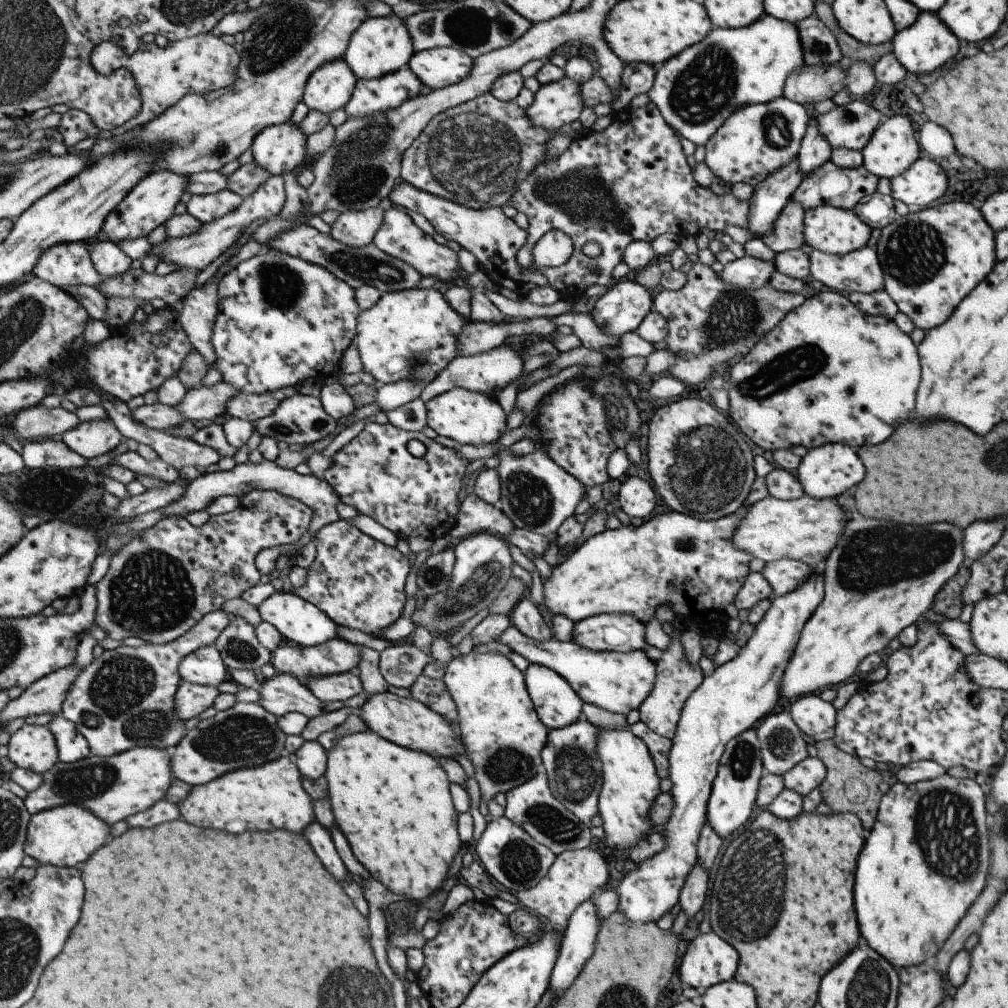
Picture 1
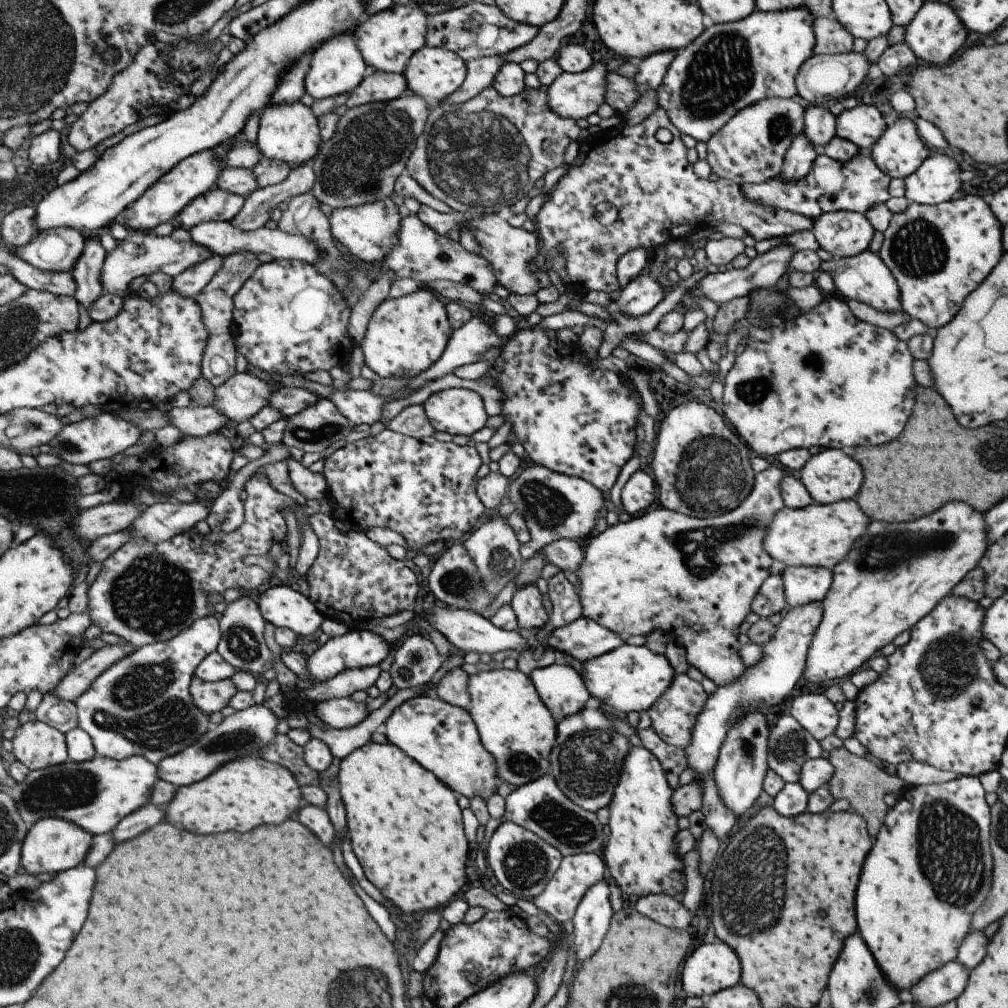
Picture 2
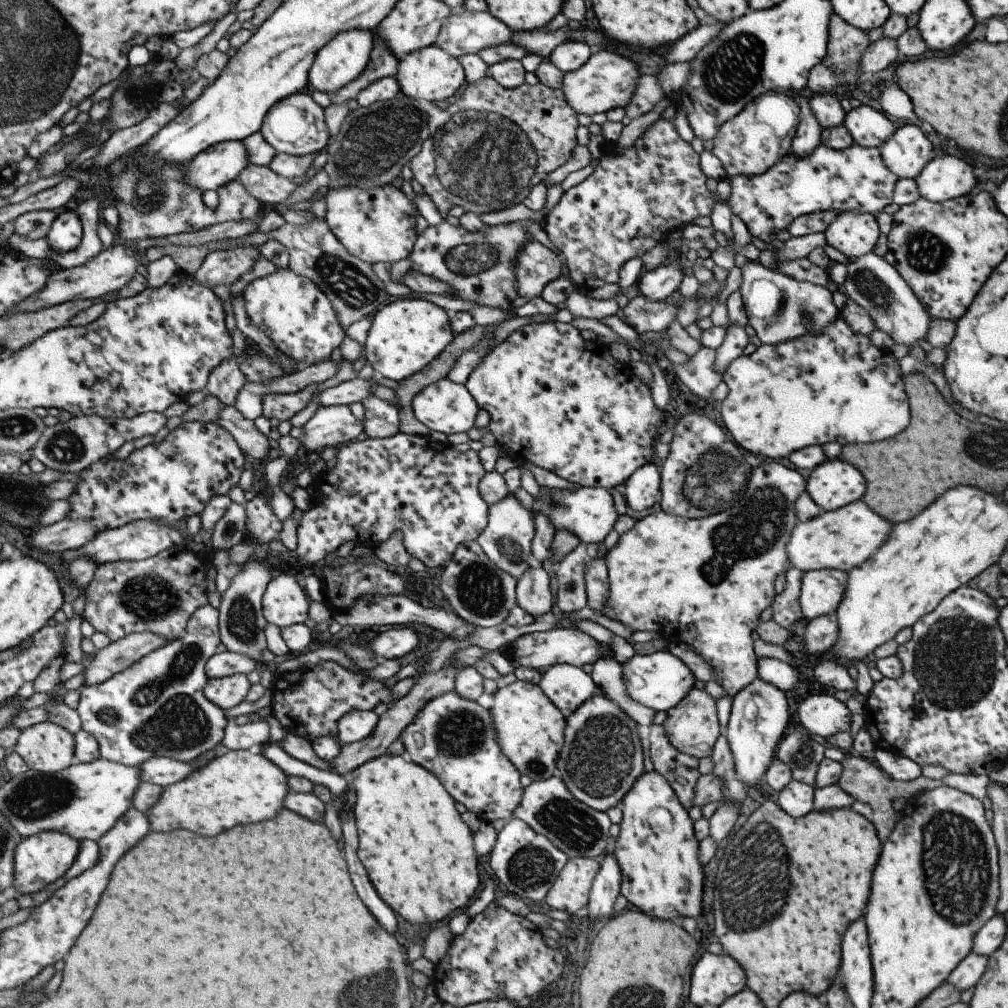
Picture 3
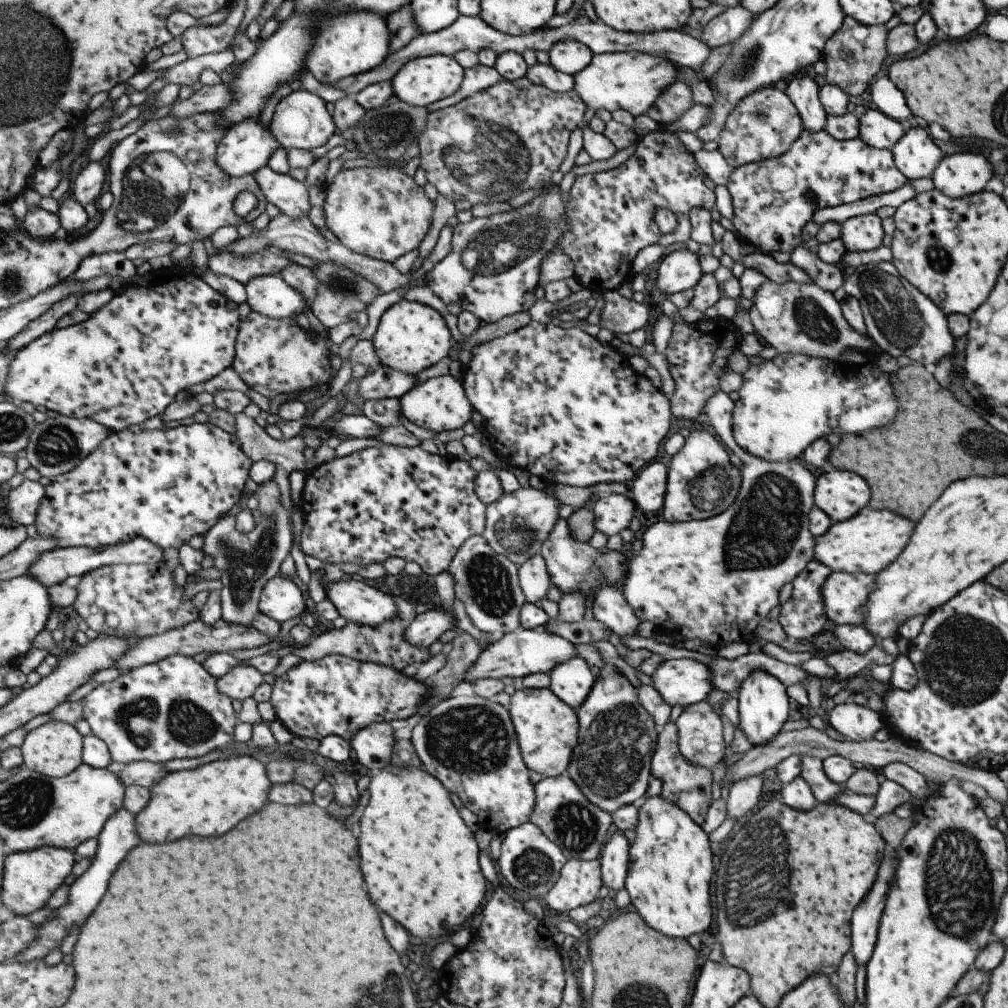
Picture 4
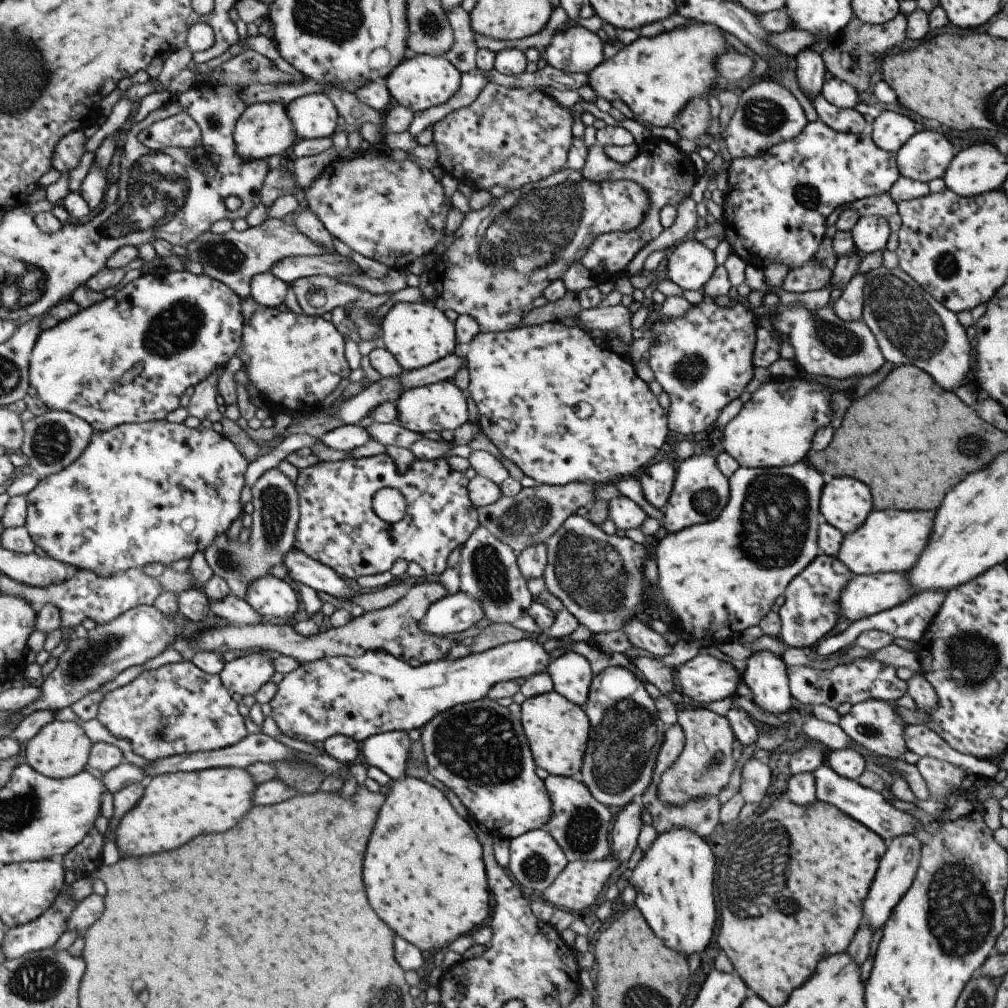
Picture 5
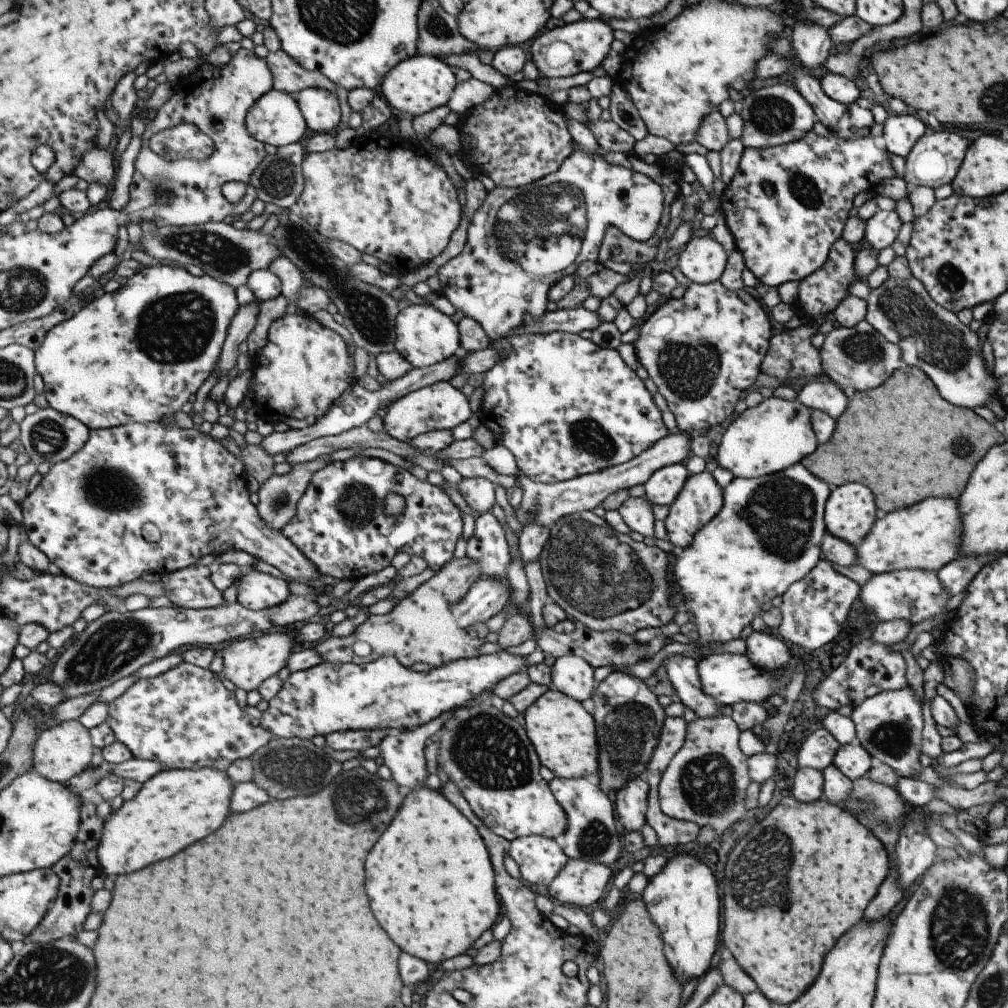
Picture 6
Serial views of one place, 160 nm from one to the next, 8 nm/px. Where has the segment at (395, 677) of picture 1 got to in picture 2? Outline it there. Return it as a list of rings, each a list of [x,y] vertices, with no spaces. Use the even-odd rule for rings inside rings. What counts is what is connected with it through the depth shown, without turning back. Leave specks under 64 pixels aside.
[[[409,633],[393,647],[393,651],[388,673],[397,690],[425,684],[433,678],[443,660],[430,640]]]

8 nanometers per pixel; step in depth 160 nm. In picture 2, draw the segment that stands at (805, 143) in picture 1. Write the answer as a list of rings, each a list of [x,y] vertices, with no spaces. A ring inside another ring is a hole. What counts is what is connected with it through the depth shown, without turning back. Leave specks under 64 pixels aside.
[[[809,105],[803,111],[803,136],[819,154],[835,135],[835,118],[827,106]]]

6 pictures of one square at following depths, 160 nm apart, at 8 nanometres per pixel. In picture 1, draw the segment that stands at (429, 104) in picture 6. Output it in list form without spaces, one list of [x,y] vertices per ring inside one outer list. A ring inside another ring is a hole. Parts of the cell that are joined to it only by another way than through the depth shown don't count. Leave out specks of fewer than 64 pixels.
[[[434,47],[425,51],[419,51],[411,56],[406,67],[413,72],[425,90],[441,89],[463,80],[473,66],[473,59],[465,55],[465,52],[452,47]]]

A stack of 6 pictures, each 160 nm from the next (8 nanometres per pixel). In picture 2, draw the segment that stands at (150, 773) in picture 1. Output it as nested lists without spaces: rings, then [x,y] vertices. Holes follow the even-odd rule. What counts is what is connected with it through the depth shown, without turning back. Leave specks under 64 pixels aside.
[[[96,755],[91,761],[83,763],[68,762],[58,766],[31,771],[25,782],[17,783],[17,788],[9,790],[17,802],[21,816],[29,826],[36,824],[43,818],[60,817],[79,824],[93,835],[113,832],[121,820],[137,812],[139,808],[149,804],[153,796],[155,782],[160,779],[160,764],[153,764],[145,756],[131,756],[129,759],[115,760]]]

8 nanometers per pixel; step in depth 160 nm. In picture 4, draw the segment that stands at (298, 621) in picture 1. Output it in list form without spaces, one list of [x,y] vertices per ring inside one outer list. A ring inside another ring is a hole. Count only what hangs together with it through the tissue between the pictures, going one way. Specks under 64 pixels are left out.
[[[283,577],[273,578],[265,586],[260,601],[261,612],[279,623],[301,617],[307,609],[306,596],[301,592],[303,590],[293,580]]]

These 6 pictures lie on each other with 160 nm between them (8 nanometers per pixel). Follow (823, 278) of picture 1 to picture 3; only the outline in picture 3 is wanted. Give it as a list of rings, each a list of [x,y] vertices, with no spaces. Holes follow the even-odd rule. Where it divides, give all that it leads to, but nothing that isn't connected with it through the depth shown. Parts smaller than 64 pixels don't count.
[[[871,252],[846,264],[847,274],[840,290],[863,308],[873,320],[876,330],[887,332],[894,344],[914,346],[927,336],[930,318],[925,314],[925,308],[917,302],[917,298],[901,276],[883,258]]]

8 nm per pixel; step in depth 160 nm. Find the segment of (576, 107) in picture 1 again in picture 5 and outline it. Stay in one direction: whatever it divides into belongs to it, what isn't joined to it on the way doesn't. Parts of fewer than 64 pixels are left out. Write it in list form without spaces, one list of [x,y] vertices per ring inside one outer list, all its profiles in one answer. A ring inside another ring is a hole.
[[[688,20],[682,26],[663,32],[654,37],[637,37],[631,43],[621,46],[610,59],[603,60],[588,72],[588,85],[597,97],[611,102],[619,99],[631,110],[633,119],[655,128],[671,127],[679,111],[696,98],[707,97],[719,75],[714,62],[719,55],[731,47],[723,37],[723,31],[711,23]]]

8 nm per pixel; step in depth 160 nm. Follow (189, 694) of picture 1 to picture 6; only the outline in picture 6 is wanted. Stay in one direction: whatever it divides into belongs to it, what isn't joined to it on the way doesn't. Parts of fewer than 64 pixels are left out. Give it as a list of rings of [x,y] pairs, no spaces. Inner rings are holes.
[[[271,632],[258,638],[240,638],[230,646],[218,652],[223,660],[222,676],[230,680],[235,687],[244,688],[247,692],[258,689],[265,680],[279,674],[283,667],[288,666],[295,646],[295,640],[289,632]]]

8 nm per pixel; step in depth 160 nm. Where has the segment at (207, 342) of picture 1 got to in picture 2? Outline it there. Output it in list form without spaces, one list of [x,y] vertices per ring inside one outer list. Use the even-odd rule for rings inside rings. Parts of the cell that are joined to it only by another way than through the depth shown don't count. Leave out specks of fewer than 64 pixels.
[[[241,250],[232,256],[223,258],[223,266],[219,268],[217,276],[205,286],[205,289],[195,296],[197,304],[201,306],[201,314],[204,316],[204,324],[209,330],[208,347],[205,348],[205,355],[202,364],[202,373],[214,385],[221,386],[237,374],[238,356],[236,351],[236,340],[234,339],[235,318],[235,294],[243,288],[243,284],[253,276],[257,268],[261,266],[261,260],[253,252]]]

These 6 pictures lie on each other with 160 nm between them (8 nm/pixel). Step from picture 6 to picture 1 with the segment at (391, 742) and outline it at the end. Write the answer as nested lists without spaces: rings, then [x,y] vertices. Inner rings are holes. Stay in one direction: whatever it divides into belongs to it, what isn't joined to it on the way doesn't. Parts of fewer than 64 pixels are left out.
[[[278,674],[263,681],[258,693],[259,700],[256,703],[278,718],[299,712],[311,719],[321,715],[321,710],[325,708],[325,703],[316,700],[308,688],[291,674]]]

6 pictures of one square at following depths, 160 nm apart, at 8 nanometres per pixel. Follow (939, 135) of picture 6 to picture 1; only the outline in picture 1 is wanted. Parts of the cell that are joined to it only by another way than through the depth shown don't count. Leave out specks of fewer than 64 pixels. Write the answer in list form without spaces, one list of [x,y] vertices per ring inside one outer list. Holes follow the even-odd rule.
[[[891,116],[881,122],[860,151],[862,168],[887,179],[905,172],[919,156],[913,133],[909,120],[903,116]]]

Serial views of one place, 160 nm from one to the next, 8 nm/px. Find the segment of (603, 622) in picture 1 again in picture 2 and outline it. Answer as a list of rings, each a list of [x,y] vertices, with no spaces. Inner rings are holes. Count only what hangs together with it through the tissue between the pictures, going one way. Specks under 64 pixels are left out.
[[[586,617],[577,618],[570,624],[555,628],[547,638],[545,646],[551,650],[573,657],[579,662],[592,660],[625,644],[623,638]]]

